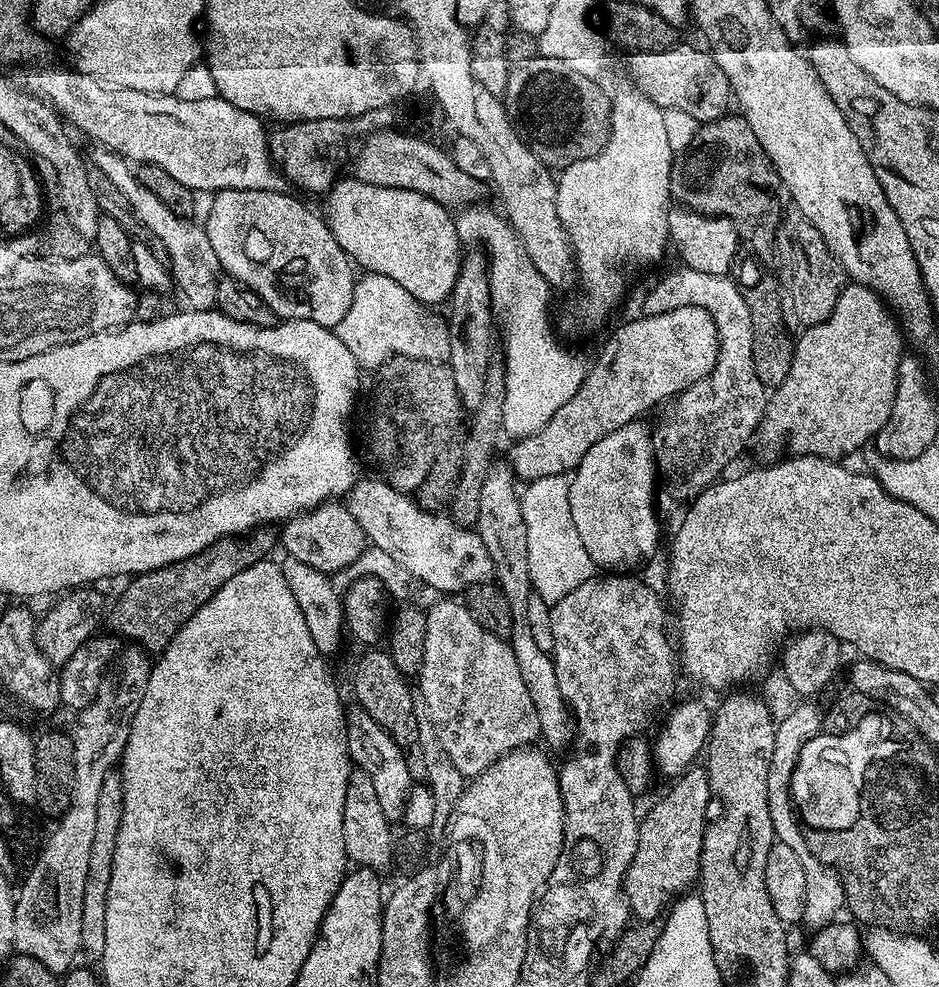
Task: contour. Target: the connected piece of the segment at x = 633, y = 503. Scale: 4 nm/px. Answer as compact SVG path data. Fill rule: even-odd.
M627 424L594 442L571 478L570 514L593 565L600 570L620 570L616 568L646 563L660 544L660 524L656 521L658 469L649 425Z

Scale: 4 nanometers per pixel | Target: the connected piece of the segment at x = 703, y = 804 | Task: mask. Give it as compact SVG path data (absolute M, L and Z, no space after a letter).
M692 766L671 781L672 789L639 821L640 841L629 873L631 915L637 921L645 917L655 921L700 875L702 838L710 820L708 800L713 799L708 774L703 767Z

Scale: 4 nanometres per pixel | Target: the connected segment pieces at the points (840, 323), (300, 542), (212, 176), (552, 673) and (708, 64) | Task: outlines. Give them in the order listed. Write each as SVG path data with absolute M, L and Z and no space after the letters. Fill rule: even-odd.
M848 282L845 283L844 288L841 290L840 297L830 314L830 318L826 318L821 324L813 324L811 328L803 329L799 335L800 340L798 336L792 350L792 365L790 366L789 376L781 385L776 386L771 395L769 395L762 422L756 427L754 449L756 448L757 454L764 459L761 460L764 462L776 462L787 456L817 456L823 460L843 461L845 459L843 456L848 456L851 452L858 451L867 440L869 443L877 436L882 430L882 426L886 426L886 418L890 418L890 410L894 406L894 390L898 382L900 357L905 355L906 352L903 340L905 337L902 335L901 325L898 323L897 317L893 315L888 305L881 300L880 295L874 289L855 282Z
M344 502L319 504L309 512L292 517L283 528L284 533L279 533L278 540L282 548L284 544L287 555L325 574L340 573L344 567L354 563L366 547L365 534Z
M32 66L27 69L28 72L22 81L24 91L31 96L36 96L37 99L44 101L52 107L56 115L63 118L73 129L77 128L80 132L85 132L90 139L93 140L93 145L106 148L109 152L117 152L119 156L124 157L129 162L135 162L137 165L153 164L154 166L162 166L162 170L166 170L166 174L178 178L178 182L182 182L182 186L192 189L193 193L201 194L200 192L208 192L207 194L215 194L222 190L270 190L271 192L282 192L286 188L286 180L281 173L281 169L274 163L274 156L268 153L268 136L264 133L261 117L250 114L246 110L238 110L238 106L234 106L230 102L221 100L219 95L211 94L212 96L204 96L201 100L183 100L180 94L150 94L142 90L126 90L122 86L114 86L107 84L101 80L96 80L92 76L87 76L75 70L67 72L64 68L40 68L44 66Z
M491 461L487 471L484 473L482 489L478 500L478 518L474 525L475 532L479 534L494 568L494 580L497 587L503 592L503 596L510 606L512 630L508 637L509 644L514 650L514 656L517 659L518 670L521 671L522 682L526 683L526 690L529 691L530 700L534 703L534 710L538 713L538 722L540 728L541 741L545 741L554 748L560 748L564 740L571 739L572 719L568 711L567 704L558 690L556 667L553 665L552 657L549 653L541 650L538 642L531 637L530 628L526 625L527 599L531 596L531 584L529 582L529 554L527 553L526 543L526 522L522 519L522 510L520 504L520 494L514 486L516 475L511 465L507 462Z
M667 48L657 52L631 55L633 83L660 108L690 114L697 122L717 120L729 111L730 89L726 74L714 62L712 53L700 48Z

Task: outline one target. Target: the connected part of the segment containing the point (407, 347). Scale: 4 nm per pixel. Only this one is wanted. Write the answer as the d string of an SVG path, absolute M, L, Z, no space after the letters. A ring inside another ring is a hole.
M372 272L361 275L351 296L350 308L334 330L339 341L363 369L380 367L394 357L447 363L450 352L447 325L443 321L424 317L421 305L412 295L408 297L408 304L400 304L400 312L404 312L404 316L400 316L400 312L396 312L396 304L392 304L392 300L396 300L396 288L399 287L386 275ZM360 292L364 292L368 300L356 300L355 296L360 296Z

